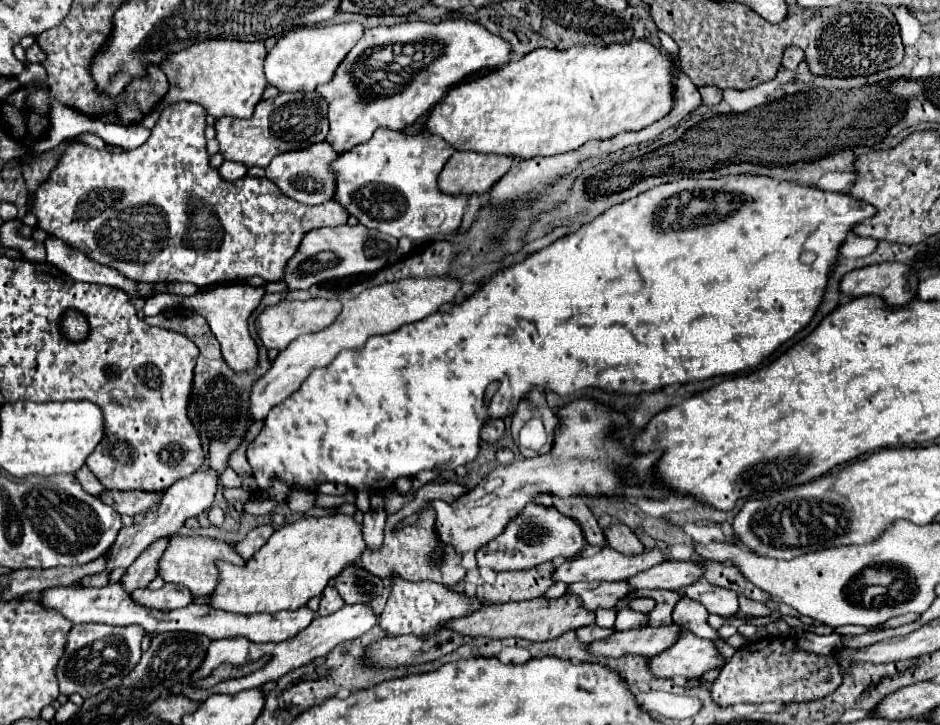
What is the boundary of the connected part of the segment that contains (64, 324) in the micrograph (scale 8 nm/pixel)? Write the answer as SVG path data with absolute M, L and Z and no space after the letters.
M69 310L67 314L63 314L63 320L59 322L59 330L61 330L63 338L67 338L75 344L87 340L87 336L89 336L87 318L79 310Z

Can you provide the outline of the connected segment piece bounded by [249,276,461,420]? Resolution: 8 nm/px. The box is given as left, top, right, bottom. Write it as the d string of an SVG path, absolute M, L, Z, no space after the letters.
M453 276L405 278L405 280L367 288L353 300L343 300L343 310L331 326L327 326L325 330L315 332L315 334L299 336L295 342L289 344L289 348L279 352L277 360L273 362L273 368L267 370L267 374L253 384L251 406L249 406L253 420L265 420L267 412L275 404L283 402L287 396L291 396L295 390L299 390L299 386L311 374L311 370L331 364L333 358L341 350L361 348L365 344L367 336L387 334L405 324L413 324L413 322L423 320L425 316L435 314L439 308L451 304L459 290L461 290L461 280L453 278Z

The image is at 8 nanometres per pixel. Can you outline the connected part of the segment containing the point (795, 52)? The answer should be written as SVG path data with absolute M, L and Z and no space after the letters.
M789 46L789 48L785 48L783 52L781 66L785 68L785 70L797 70L797 66L799 66L799 62L804 60L804 52L795 46Z

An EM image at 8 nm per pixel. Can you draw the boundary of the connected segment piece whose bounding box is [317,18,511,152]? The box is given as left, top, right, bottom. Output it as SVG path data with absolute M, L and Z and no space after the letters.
M465 18L441 20L437 24L413 20L391 28L369 28L345 56L333 80L317 88L329 104L331 130L327 142L337 152L347 152L367 142L379 126L403 130L441 102L471 72L497 68L507 62L511 62L511 44Z

